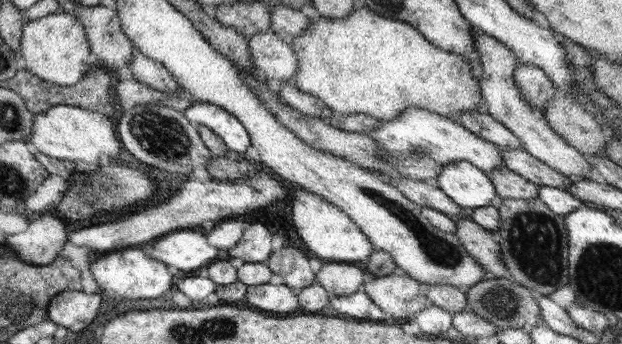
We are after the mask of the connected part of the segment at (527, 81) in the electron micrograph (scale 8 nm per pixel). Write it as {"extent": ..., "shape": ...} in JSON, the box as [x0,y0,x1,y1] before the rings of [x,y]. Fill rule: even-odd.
{"extent":[513,62,557,115],"shape":[[[518,62],[513,76],[523,100],[528,106],[543,111],[544,115],[544,106],[556,95],[557,91],[551,78],[543,72],[543,69],[526,62]]]}

